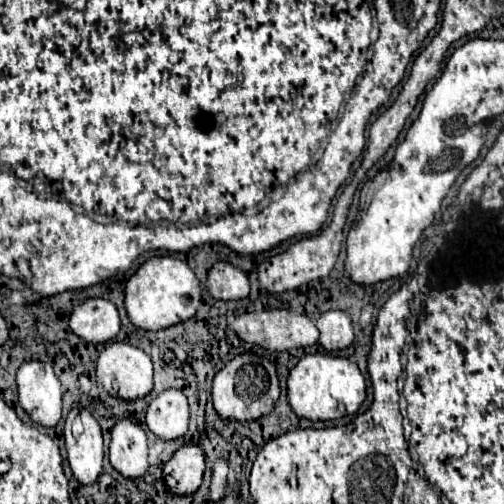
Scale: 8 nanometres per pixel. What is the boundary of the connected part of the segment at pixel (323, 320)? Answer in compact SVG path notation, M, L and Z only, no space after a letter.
M328 310L318 320L320 346L328 352L348 348L354 342L354 324L344 310Z

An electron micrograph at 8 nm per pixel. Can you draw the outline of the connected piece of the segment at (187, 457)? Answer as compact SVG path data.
M184 444L164 464L164 474L172 474L178 484L172 488L174 494L192 494L202 484L206 470L206 454L198 444Z

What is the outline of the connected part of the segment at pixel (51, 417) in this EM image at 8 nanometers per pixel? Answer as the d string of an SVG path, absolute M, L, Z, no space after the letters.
M28 360L16 374L20 406L42 426L56 426L62 410L62 384L50 362Z

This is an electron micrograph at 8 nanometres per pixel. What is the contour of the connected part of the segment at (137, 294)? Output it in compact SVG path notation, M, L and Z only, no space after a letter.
M172 256L146 260L126 282L126 312L134 326L142 330L162 330L190 320L202 302L200 280L194 270Z

